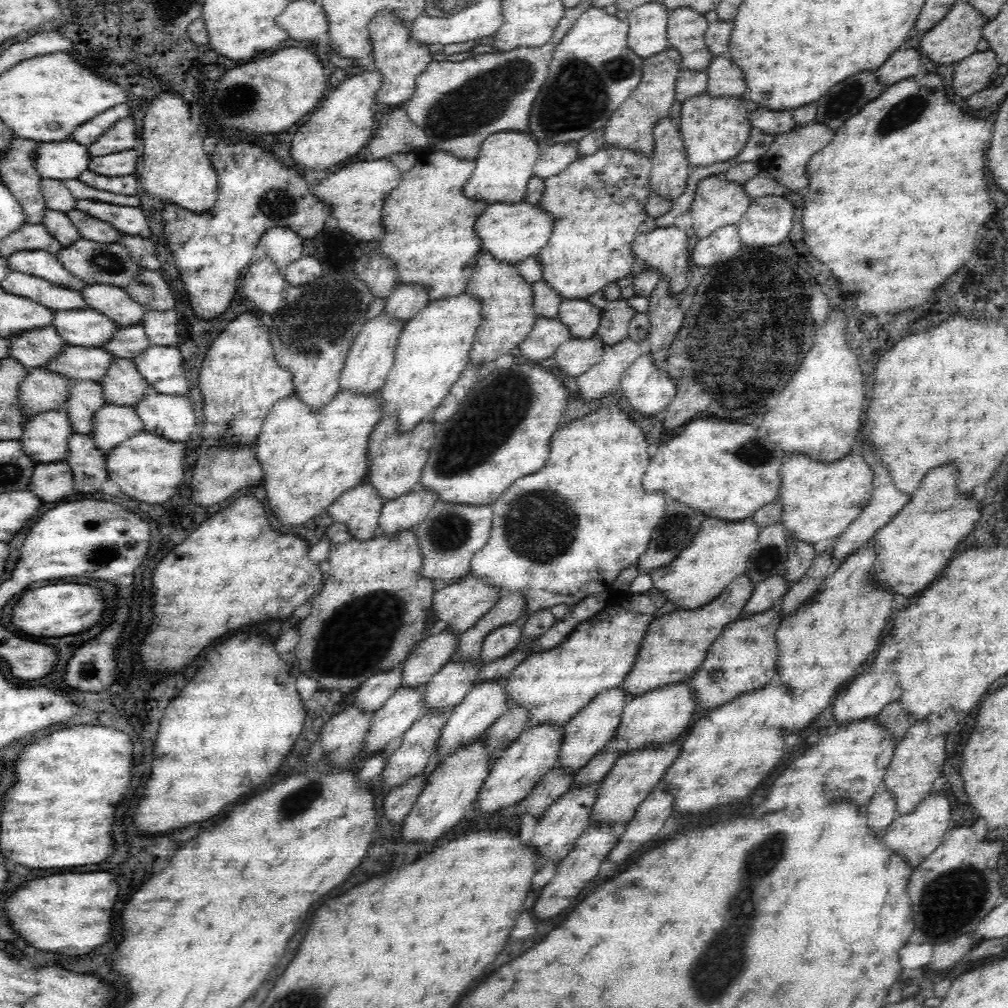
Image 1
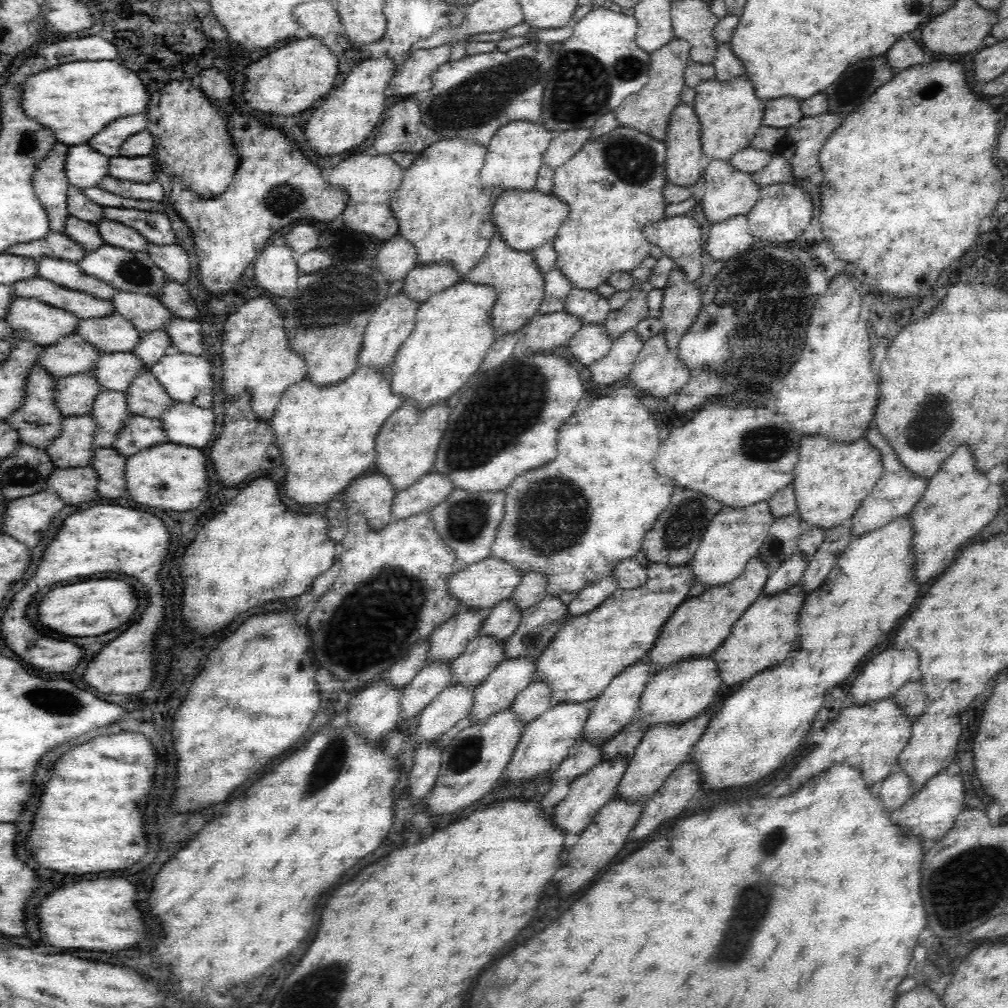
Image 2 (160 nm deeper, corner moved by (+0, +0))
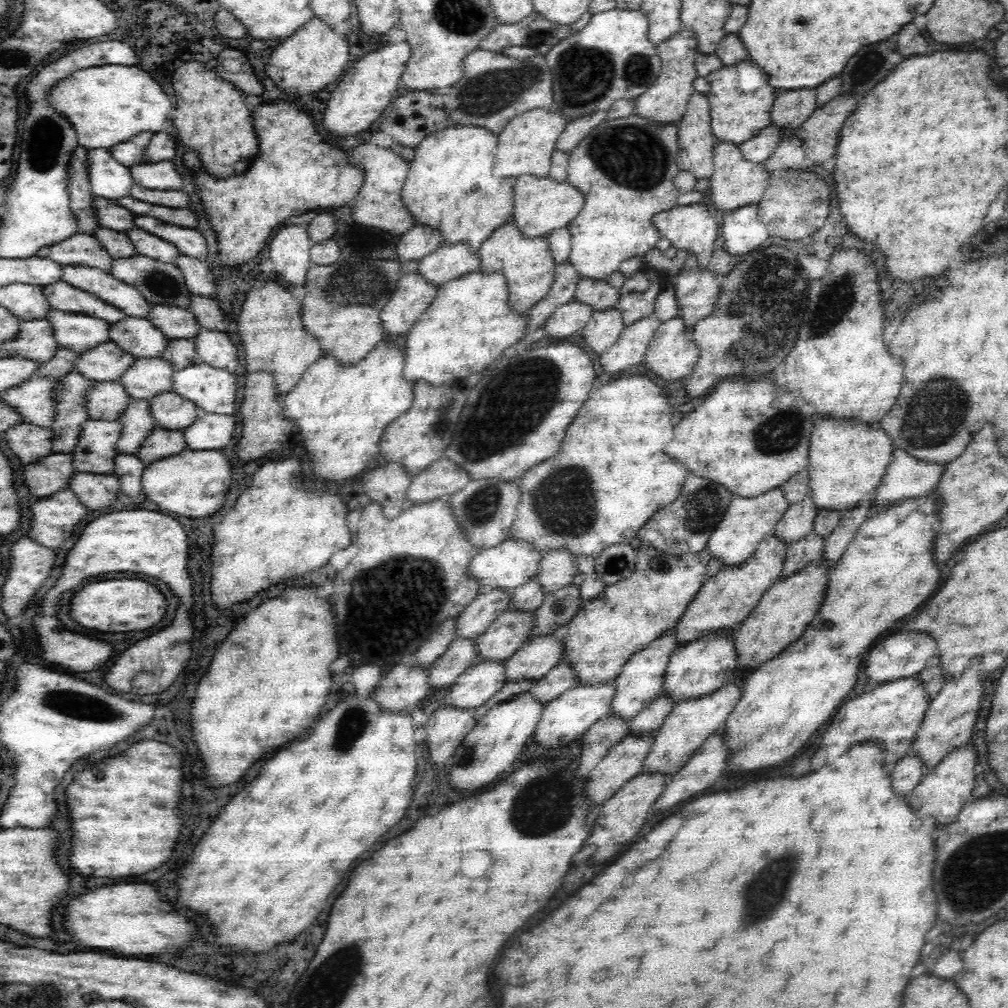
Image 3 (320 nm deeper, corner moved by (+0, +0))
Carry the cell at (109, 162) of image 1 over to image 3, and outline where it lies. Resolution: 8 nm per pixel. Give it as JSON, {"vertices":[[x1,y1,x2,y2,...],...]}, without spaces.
{"vertices":[[162,161,160,164,146,163,129,168,131,178,136,185,152,190,182,191,182,175,176,169,176,164]]}

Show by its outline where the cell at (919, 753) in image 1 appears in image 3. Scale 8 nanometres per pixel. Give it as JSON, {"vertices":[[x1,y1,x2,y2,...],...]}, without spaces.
{"vertices":[[964,676,962,682,946,684,942,692,936,694,931,700,910,750,923,760,926,770,938,766,946,754,966,745,972,738,974,724,980,710,982,690,984,690,980,682,974,682,974,680,978,680,978,676]]}

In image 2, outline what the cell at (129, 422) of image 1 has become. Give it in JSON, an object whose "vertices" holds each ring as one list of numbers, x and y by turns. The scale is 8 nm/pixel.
{"vertices":[[132,415,125,420,113,447,127,458,160,443,170,443,161,426,161,419]]}

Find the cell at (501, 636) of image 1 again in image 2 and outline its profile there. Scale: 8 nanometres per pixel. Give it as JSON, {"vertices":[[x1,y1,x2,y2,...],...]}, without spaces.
{"vertices":[[506,598,491,608,486,624,481,628,481,634,507,640,521,624,524,612,513,600,514,598]]}

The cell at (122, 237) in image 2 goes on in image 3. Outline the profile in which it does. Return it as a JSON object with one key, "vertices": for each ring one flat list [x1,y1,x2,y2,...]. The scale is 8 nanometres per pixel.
{"vertices":[[134,228,125,233,129,241,136,247,138,254,160,262,177,266,177,260,184,255,172,243]]}

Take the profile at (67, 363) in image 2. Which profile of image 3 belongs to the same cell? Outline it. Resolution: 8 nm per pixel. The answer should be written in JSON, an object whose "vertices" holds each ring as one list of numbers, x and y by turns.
{"vertices":[[107,342,79,353,74,364,76,374,92,382,118,382,130,364,138,360,117,344]]}

